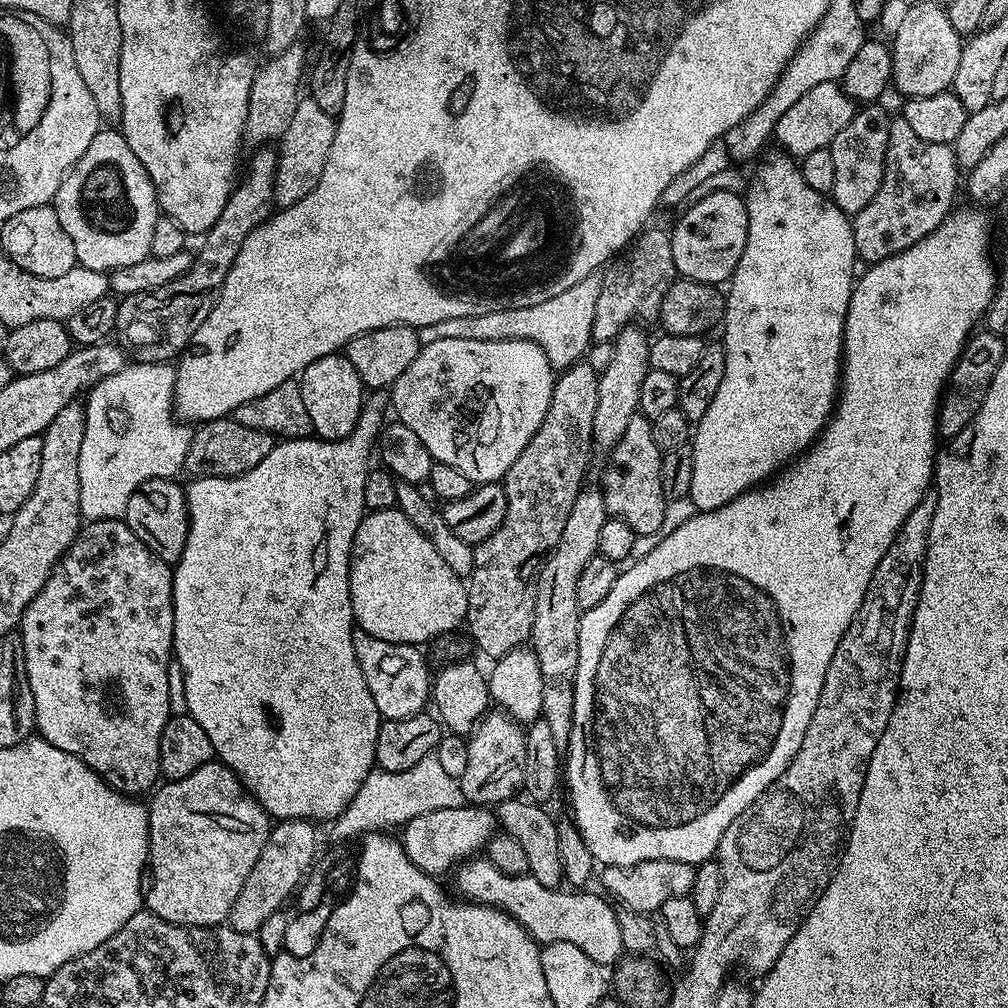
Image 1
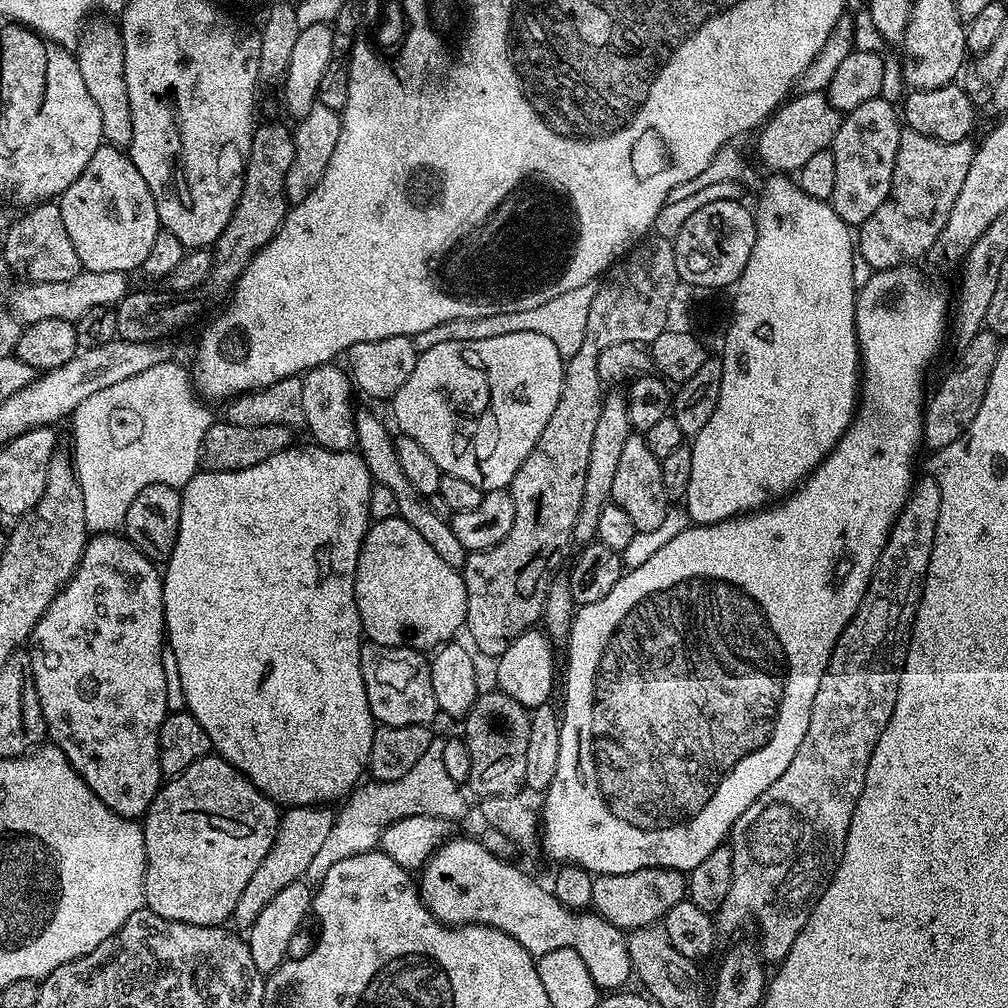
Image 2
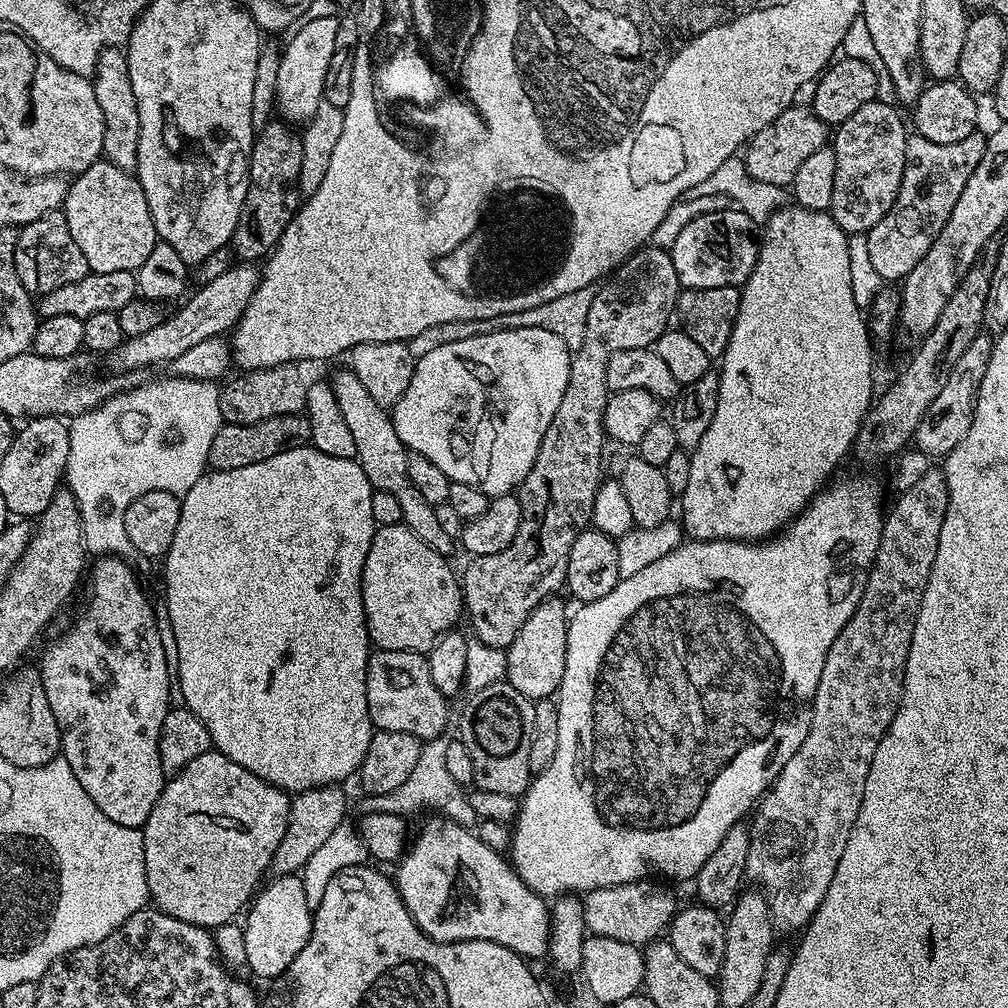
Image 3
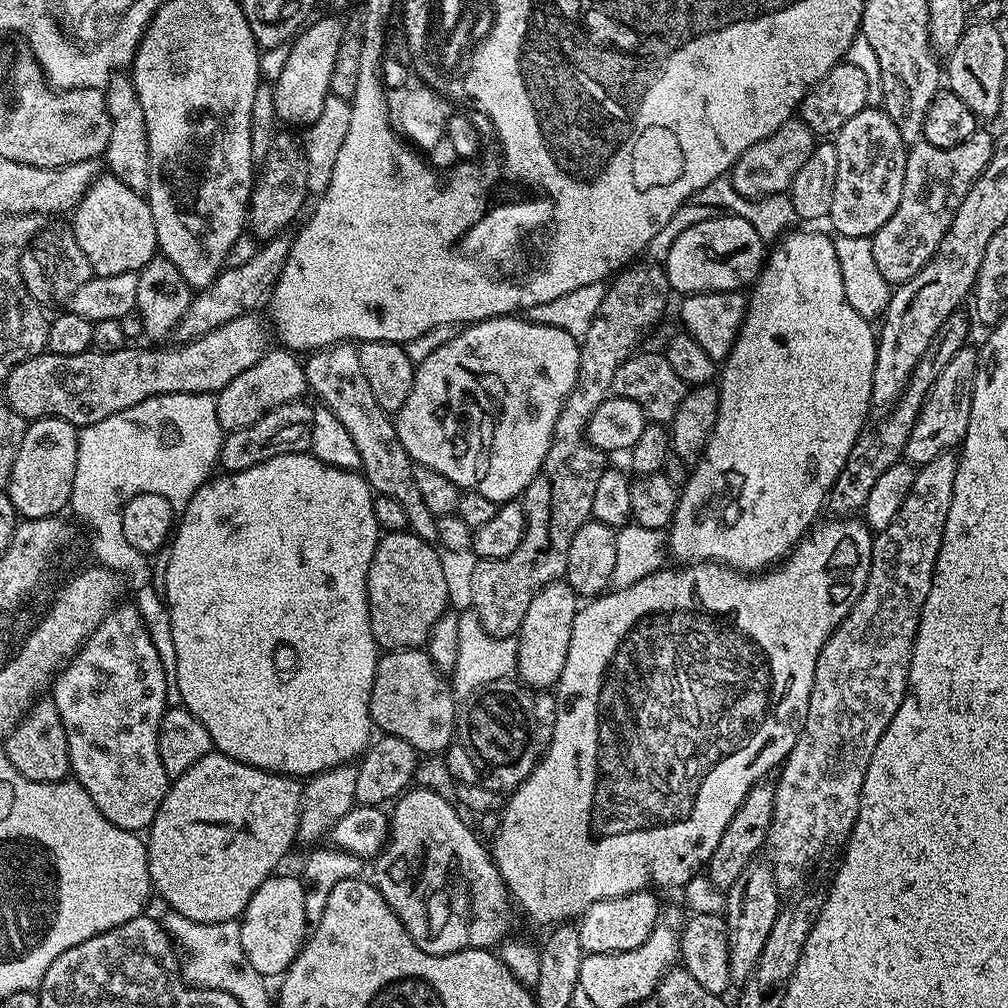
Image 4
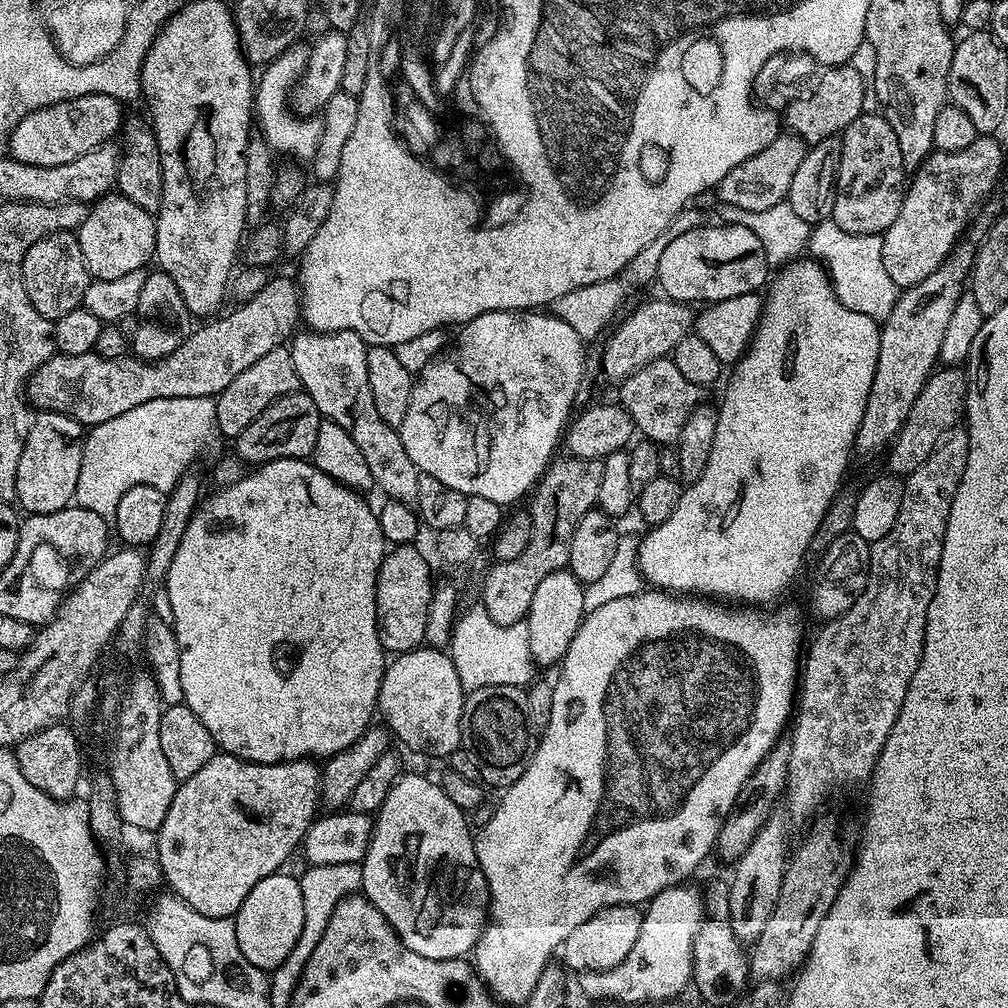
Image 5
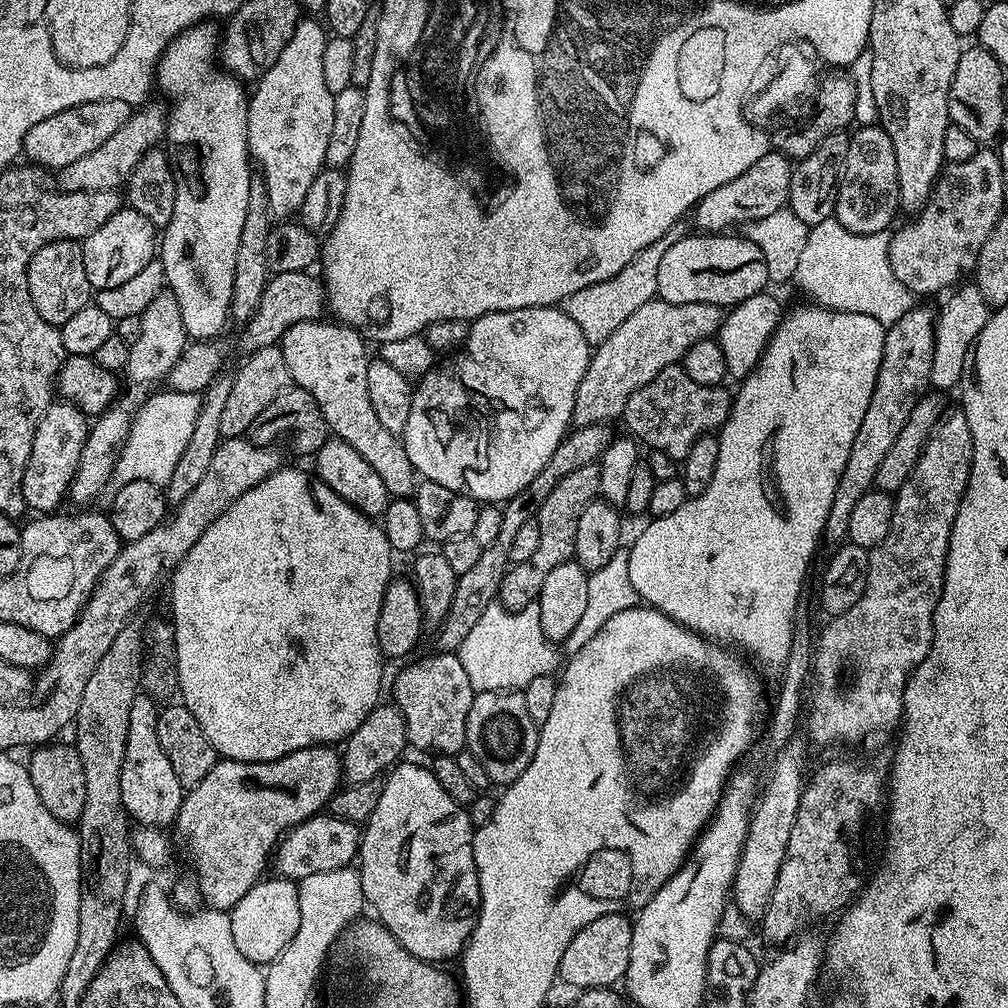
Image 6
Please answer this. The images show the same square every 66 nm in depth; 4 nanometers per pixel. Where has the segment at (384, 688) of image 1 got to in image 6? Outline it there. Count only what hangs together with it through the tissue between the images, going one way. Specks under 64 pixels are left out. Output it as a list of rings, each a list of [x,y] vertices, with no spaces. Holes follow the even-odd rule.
[[[436,652],[417,664],[408,664],[396,676],[391,699],[404,715],[408,743],[414,749],[441,756],[455,756],[466,748],[466,714],[474,691],[456,652]]]

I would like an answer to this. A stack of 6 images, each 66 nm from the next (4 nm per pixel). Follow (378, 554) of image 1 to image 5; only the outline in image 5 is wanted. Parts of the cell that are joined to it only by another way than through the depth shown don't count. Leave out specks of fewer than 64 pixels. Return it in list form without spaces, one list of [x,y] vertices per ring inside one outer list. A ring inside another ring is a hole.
[[[401,544],[387,553],[380,567],[376,583],[376,633],[385,653],[410,652],[424,644],[426,614],[434,579],[428,569],[428,560],[412,544]]]

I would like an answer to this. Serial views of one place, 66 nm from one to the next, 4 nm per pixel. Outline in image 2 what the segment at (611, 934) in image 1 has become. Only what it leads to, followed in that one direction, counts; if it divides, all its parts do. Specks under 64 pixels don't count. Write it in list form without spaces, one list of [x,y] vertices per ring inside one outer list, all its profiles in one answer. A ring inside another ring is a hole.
[[[449,838],[444,841],[444,844],[439,848],[438,851],[435,852],[429,858],[427,864],[424,865],[422,871],[418,876],[418,887],[420,890],[420,896],[424,900],[424,904],[428,907],[432,913],[435,914],[438,920],[441,920],[444,924],[451,924],[453,926],[458,924],[485,924],[486,926],[490,926],[491,928],[497,928],[498,930],[502,930],[506,934],[510,934],[517,940],[518,942],[522,942],[522,946],[526,951],[528,951],[532,957],[538,958],[542,954],[550,954],[550,950],[558,950],[559,948],[572,948],[575,952],[580,955],[582,958],[582,962],[586,962],[586,970],[590,970],[590,976],[594,978],[594,982],[598,985],[602,990],[620,990],[625,987],[624,984],[630,977],[633,975],[632,963],[630,962],[630,954],[628,953],[628,945],[627,943],[620,942],[620,944],[616,944],[616,940],[611,936],[613,933],[611,931],[608,932],[600,932],[596,936],[596,924],[598,925],[598,920],[595,915],[589,914],[589,916],[584,916],[588,914],[577,914],[573,909],[567,908],[566,906],[562,906],[562,902],[558,902],[558,898],[554,895],[551,890],[547,887],[544,888],[539,884],[538,881],[535,880],[532,876],[527,876],[526,873],[523,872],[520,868],[515,868],[514,863],[509,862],[507,859],[500,859],[492,854],[490,851],[486,850],[486,846],[481,844],[479,839],[474,838],[474,840],[455,840],[455,838]]]

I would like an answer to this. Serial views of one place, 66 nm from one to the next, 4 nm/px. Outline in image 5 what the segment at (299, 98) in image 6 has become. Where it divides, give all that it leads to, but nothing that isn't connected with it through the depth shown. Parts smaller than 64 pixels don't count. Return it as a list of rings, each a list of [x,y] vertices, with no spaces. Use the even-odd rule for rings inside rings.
[[[297,42],[285,50],[278,58],[274,58],[259,73],[254,84],[254,120],[258,130],[266,138],[273,153],[280,152],[284,158],[295,158],[297,161],[311,161],[312,155],[318,150],[320,141],[321,121],[315,115],[299,115],[290,107],[290,93],[304,73],[308,60],[309,49]],[[292,156],[297,156],[292,157]],[[300,159],[300,160],[299,160]]]

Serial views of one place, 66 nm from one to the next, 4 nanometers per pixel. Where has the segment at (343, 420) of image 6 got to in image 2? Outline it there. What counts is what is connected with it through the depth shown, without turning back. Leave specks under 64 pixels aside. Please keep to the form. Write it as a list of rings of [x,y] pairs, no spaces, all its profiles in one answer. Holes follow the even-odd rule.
[[[357,411],[355,418],[356,448],[366,462],[373,481],[382,486],[390,486],[390,491],[393,492],[394,498],[398,502],[400,517],[406,522],[410,522],[410,526],[414,526],[414,530],[418,530],[418,534],[422,534],[422,538],[426,538],[426,542],[436,551],[438,558],[444,559],[450,566],[463,569],[466,553],[462,542],[458,542],[451,523],[447,519],[438,518],[431,509],[429,501],[421,496],[418,490],[414,490],[414,486],[410,486],[406,474],[402,474],[402,466],[398,466],[398,454],[393,433],[388,433],[387,426],[372,412]]]

